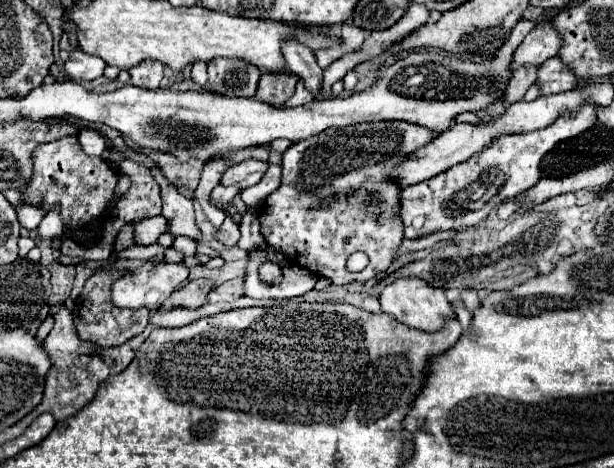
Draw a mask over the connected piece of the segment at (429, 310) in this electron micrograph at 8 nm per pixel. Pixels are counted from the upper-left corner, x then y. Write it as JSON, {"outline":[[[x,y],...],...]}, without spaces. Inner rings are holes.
{"outline":[[[410,275],[408,279],[396,279],[388,287],[384,287],[384,291],[380,293],[380,305],[384,313],[420,331],[438,331],[448,317],[454,317],[454,309],[448,303],[444,291],[434,289],[430,283],[424,283],[424,279],[416,279],[414,275]]]}

